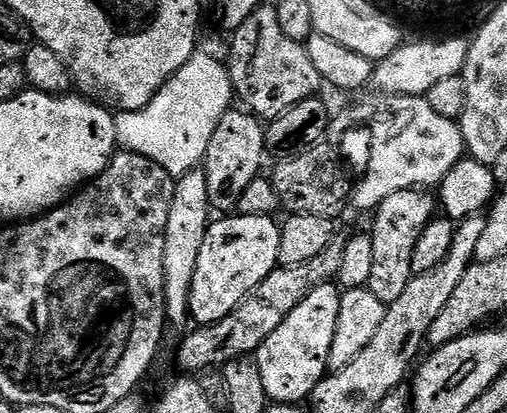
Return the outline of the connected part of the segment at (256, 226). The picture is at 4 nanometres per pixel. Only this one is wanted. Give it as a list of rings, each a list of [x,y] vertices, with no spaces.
[[[232,213],[209,222],[188,298],[188,314],[197,324],[222,321],[281,262],[281,224],[276,221],[270,215]]]

